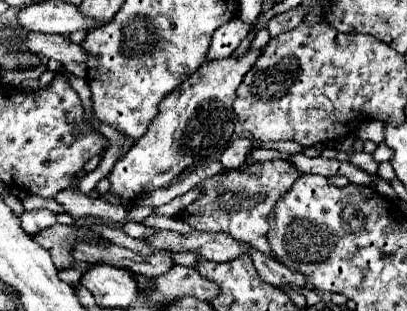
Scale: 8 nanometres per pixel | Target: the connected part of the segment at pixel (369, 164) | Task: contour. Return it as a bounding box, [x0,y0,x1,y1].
[350,151,378,173]

